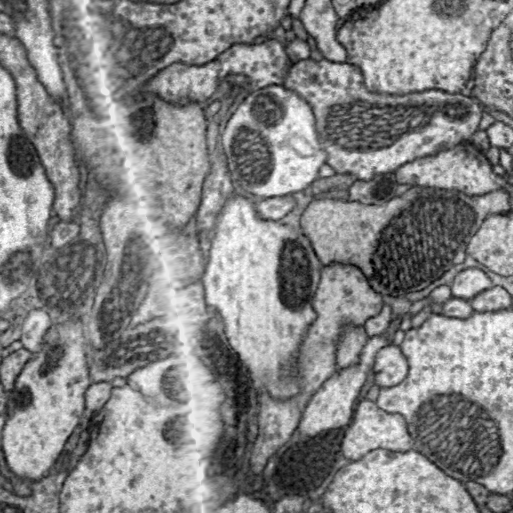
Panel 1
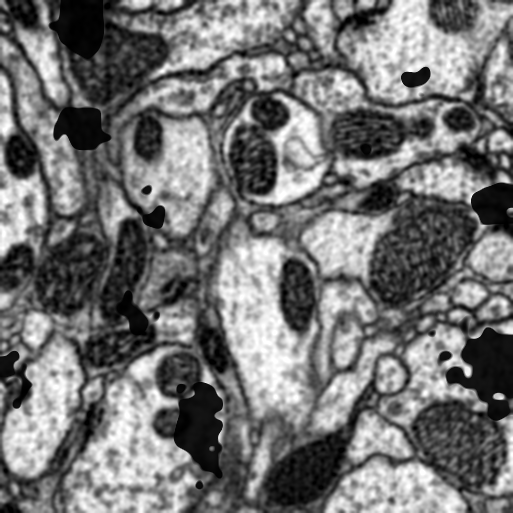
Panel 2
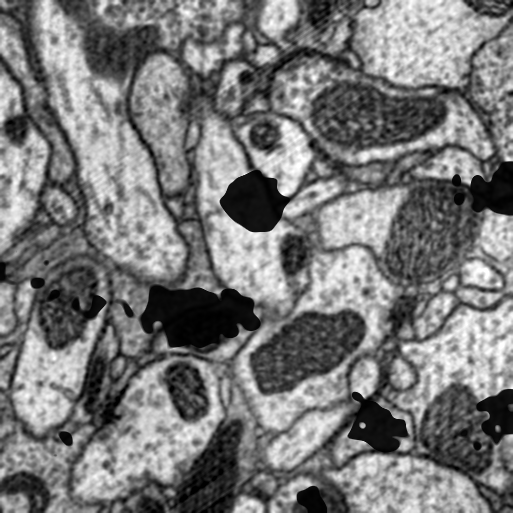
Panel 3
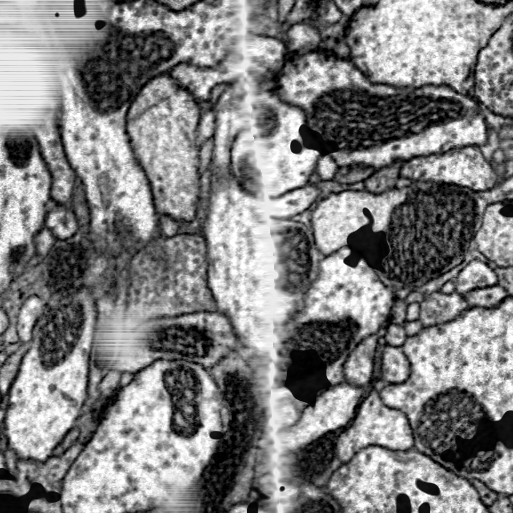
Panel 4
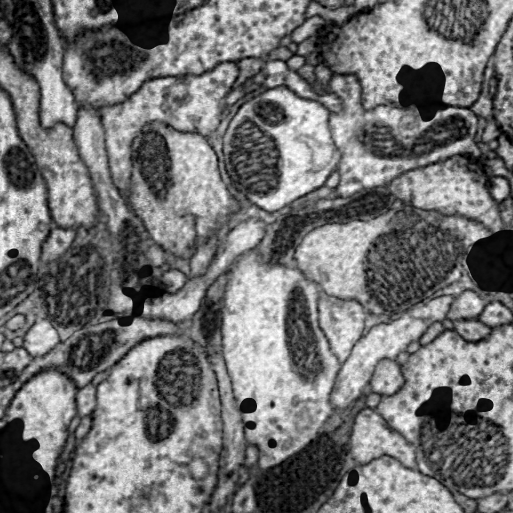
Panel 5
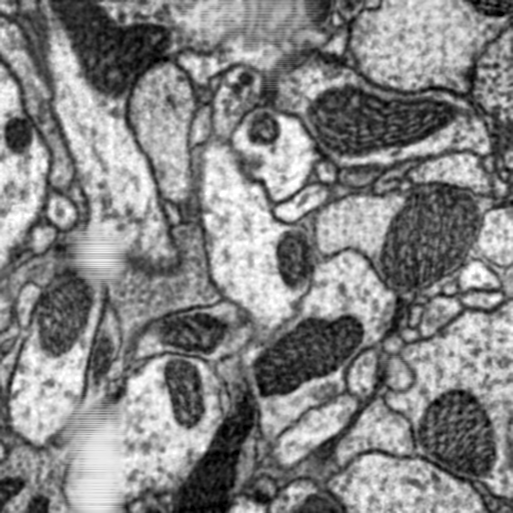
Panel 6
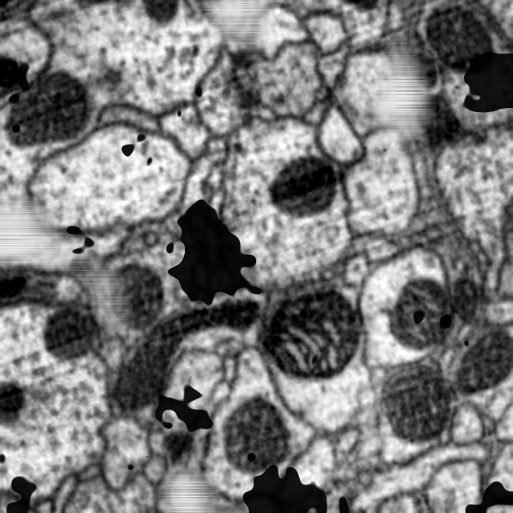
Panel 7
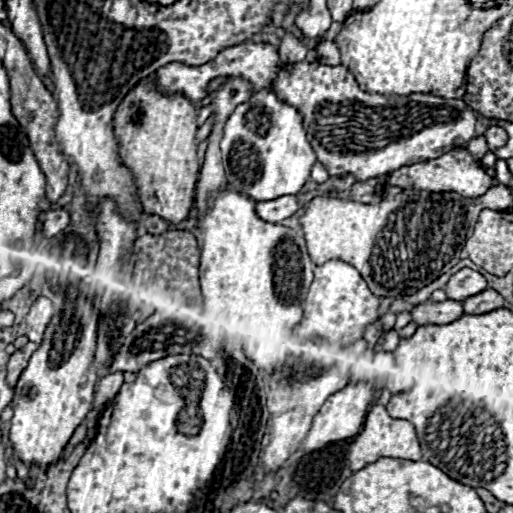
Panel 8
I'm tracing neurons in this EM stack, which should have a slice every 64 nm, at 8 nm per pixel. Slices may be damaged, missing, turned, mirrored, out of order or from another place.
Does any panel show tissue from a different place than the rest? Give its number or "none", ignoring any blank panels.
7

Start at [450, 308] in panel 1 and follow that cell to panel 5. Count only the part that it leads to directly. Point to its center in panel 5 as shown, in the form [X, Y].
[473, 330]

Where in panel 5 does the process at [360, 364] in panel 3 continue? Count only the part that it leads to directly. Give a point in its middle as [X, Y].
[343, 323]

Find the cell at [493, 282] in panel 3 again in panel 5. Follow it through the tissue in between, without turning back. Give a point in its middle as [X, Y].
[467, 305]

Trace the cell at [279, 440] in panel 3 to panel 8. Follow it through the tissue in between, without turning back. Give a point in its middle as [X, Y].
[343, 417]

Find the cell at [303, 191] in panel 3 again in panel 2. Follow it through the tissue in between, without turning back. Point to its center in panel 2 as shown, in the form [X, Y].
[265, 222]

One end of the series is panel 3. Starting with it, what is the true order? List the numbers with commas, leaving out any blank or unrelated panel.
3, 6, 4, 8, 1, 2, 5

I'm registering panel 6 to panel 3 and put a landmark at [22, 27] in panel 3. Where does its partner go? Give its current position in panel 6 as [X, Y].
[22, 27]

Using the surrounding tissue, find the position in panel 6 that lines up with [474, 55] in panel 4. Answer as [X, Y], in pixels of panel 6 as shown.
[474, 61]

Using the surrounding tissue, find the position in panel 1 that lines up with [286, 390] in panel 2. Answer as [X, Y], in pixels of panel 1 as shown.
[285, 383]

